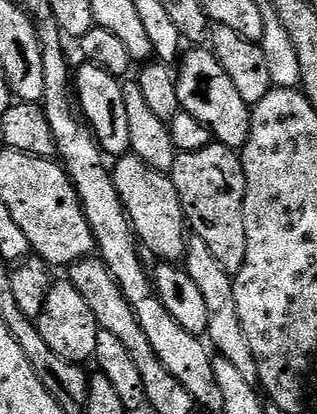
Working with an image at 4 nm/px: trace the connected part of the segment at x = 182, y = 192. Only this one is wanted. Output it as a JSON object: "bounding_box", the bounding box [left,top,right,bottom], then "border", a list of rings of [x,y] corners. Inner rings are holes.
{"bounding_box":[172,143,246,275],"border":[[[211,143],[200,151],[179,152],[174,159],[172,178],[193,236],[204,239],[220,261],[220,266],[229,274],[237,275],[246,254],[246,176],[242,170],[241,156],[227,145],[217,143]]]}

